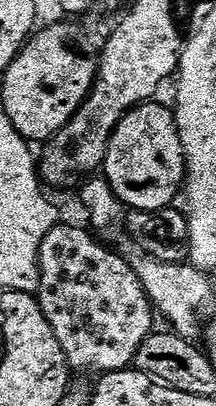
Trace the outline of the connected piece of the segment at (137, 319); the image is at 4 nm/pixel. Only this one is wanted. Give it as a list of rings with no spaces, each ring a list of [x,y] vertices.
[[[59,222],[51,234],[43,238],[39,254],[39,286],[35,295],[47,322],[51,322],[51,330],[55,330],[55,338],[59,338],[59,346],[63,346],[63,354],[74,373],[123,372],[136,361],[139,346],[143,346],[150,332],[154,331],[155,309],[128,259],[104,248],[96,240],[98,237],[88,227],[85,228]]]

